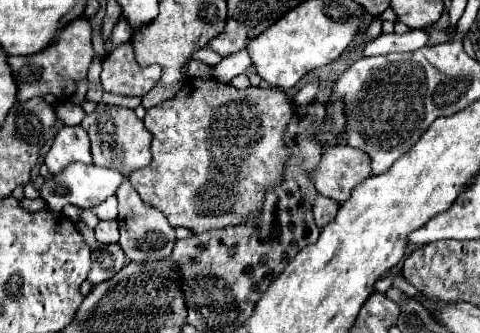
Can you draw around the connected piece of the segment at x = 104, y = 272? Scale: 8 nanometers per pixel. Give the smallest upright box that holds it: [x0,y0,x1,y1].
[78,222,126,284]

